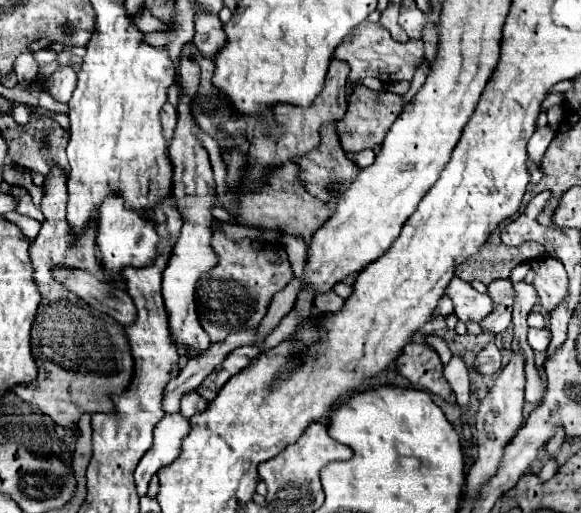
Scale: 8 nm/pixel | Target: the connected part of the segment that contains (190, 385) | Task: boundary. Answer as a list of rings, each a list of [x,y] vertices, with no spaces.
[[[247,330],[247,332],[241,332],[241,334],[229,334],[227,342],[213,344],[201,356],[191,356],[187,366],[179,372],[179,378],[173,378],[165,388],[165,398],[163,398],[165,400],[163,402],[165,414],[179,412],[181,396],[193,392],[205,380],[205,376],[211,374],[215,370],[215,366],[225,360],[225,356],[231,350],[235,350],[243,344],[255,344],[255,330]]]

